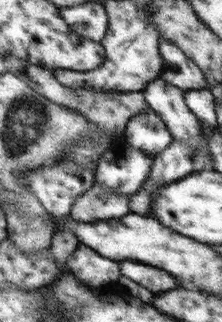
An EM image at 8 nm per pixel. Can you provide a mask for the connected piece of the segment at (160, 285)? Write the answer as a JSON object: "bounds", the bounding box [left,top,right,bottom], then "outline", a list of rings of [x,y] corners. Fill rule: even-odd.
{"bounds":[119,261,177,293],"outline":[[[119,261],[119,265],[123,265],[123,275],[127,279],[143,285],[153,293],[166,292],[177,287],[177,280],[173,279],[171,273],[167,273],[163,269],[143,265],[143,263],[137,263],[137,261]]]}

